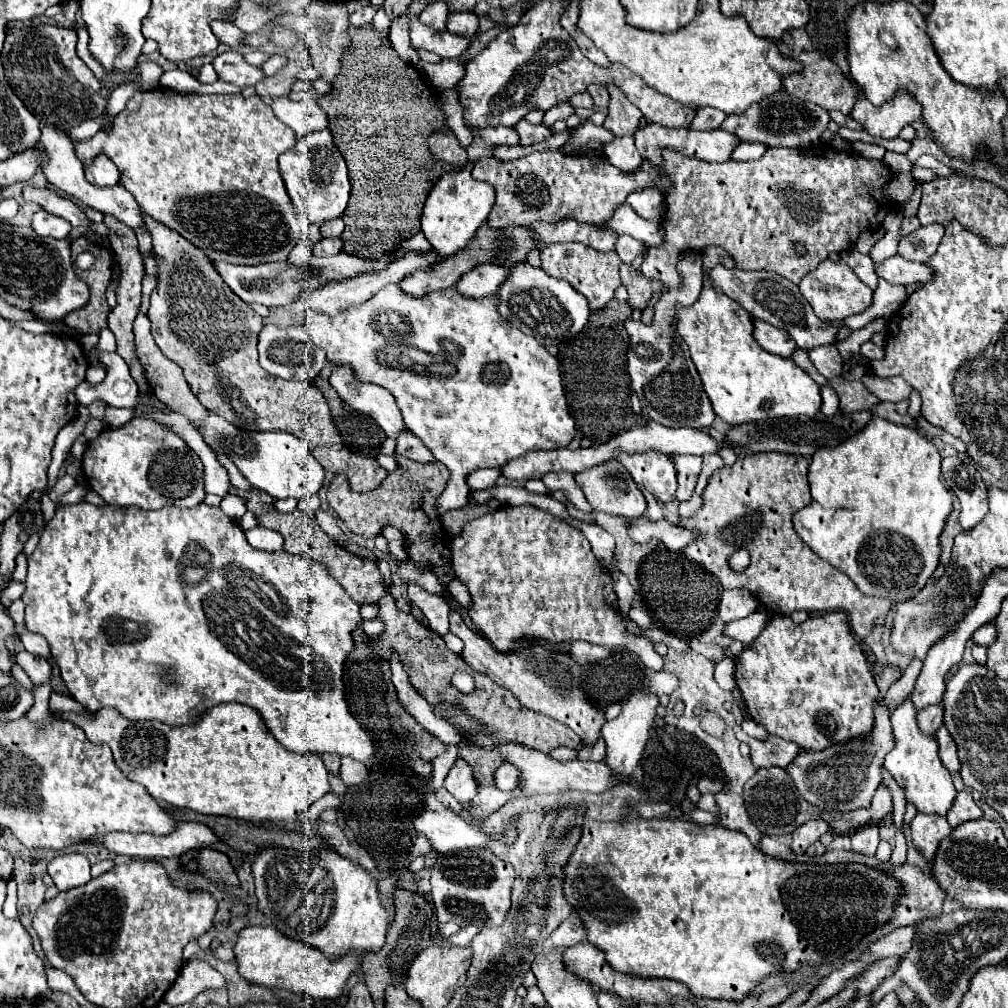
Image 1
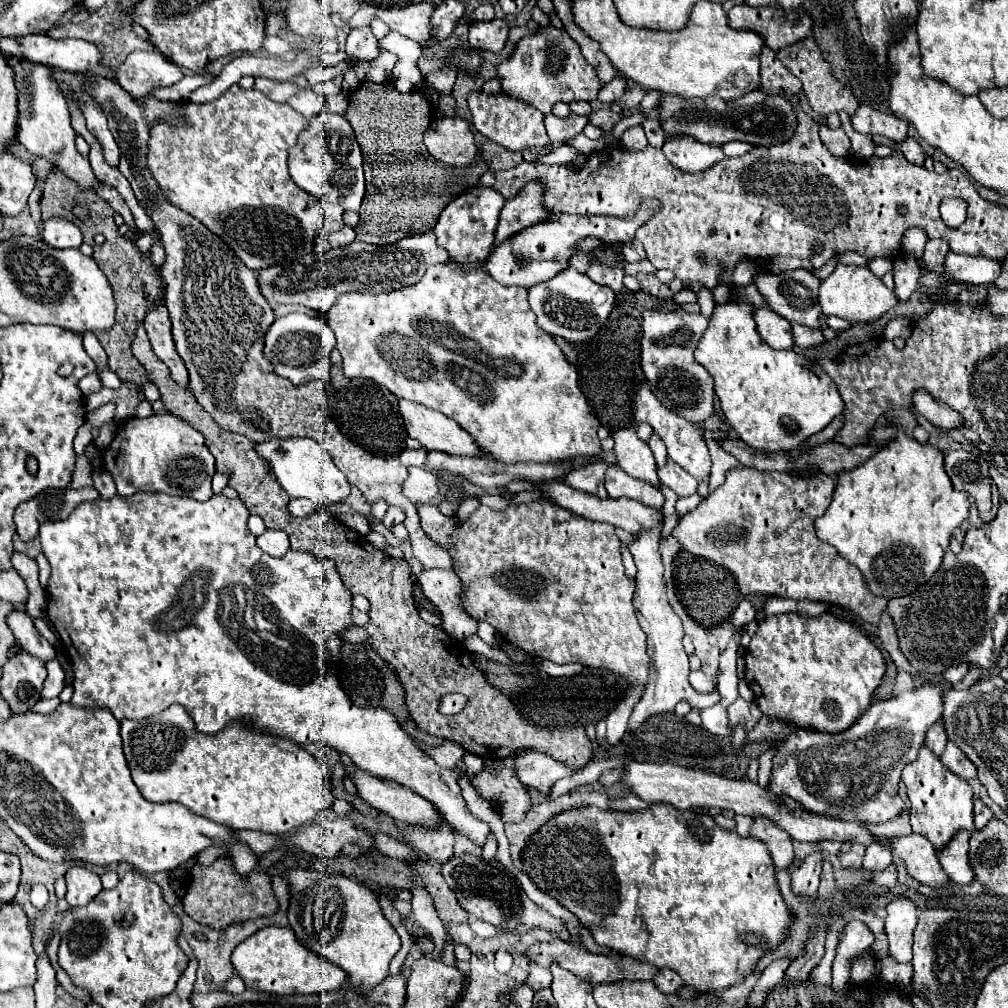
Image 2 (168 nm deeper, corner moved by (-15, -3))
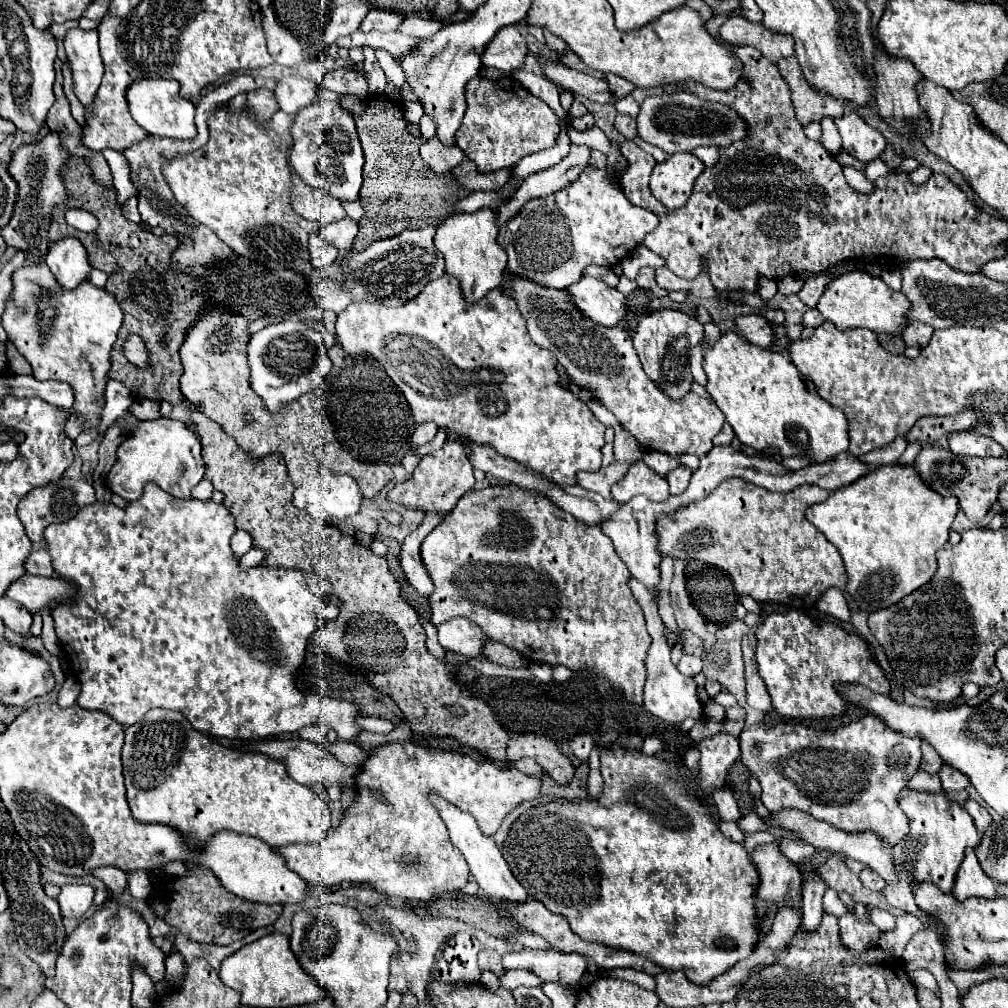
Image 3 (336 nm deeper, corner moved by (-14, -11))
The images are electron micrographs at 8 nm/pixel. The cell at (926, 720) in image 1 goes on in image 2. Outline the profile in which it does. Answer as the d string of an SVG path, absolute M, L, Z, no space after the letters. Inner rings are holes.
M942 722L932 724L932 728L928 730L928 736L926 736L926 746L932 750L932 754L940 756L946 748L946 742L948 742L948 738L946 738L946 732L942 728Z

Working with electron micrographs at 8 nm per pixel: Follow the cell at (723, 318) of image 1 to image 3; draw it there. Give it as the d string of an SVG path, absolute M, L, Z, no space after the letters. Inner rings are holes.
M727 330L713 346L703 344L703 370L707 374L707 392L725 414L741 444L755 450L777 448L783 458L811 454L811 458L819 464L847 450L847 416L837 406L821 398L815 384L805 380L795 364L783 354L763 350L743 340L733 330Z

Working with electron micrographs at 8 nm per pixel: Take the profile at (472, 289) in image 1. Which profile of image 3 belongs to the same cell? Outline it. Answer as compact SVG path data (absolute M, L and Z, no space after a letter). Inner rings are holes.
M587 166L583 176L563 188L563 192L527 202L511 224L499 228L497 242L509 254L509 276L531 280L543 288L567 288L591 264L619 264L657 224L659 216L631 204L607 170Z

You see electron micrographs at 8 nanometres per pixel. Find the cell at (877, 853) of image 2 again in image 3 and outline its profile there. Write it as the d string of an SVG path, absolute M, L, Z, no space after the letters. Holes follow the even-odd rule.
M865 868L865 870L859 874L859 878L861 878L863 886L869 888L869 890L883 890L883 888L885 888L885 880L883 880L875 870L871 870L871 868Z

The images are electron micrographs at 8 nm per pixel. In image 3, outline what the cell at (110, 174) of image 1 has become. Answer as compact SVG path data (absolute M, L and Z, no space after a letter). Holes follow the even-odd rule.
M73 28L65 36L67 60L73 74L73 92L83 104L83 110L89 112L97 88L103 78L103 62L99 56L97 32Z

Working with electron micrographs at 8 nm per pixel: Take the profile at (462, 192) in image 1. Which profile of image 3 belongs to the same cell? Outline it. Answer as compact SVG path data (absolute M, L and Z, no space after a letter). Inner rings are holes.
M481 208L477 212L461 212L453 214L437 226L437 234L433 238L435 248L445 256L447 272L461 282L461 288L467 300L475 302L483 298L491 288L503 282L503 270L507 264L507 254L497 244L499 224L497 214L491 208Z

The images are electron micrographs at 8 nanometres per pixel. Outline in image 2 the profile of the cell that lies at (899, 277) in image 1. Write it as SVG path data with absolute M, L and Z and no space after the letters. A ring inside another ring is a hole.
M948 252L946 256L948 278L970 284L990 284L1000 276L1002 262L996 262L986 256L964 256Z

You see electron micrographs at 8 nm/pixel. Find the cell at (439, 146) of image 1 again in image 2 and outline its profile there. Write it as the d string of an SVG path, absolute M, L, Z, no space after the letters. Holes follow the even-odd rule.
M436 116L432 126L424 132L424 144L436 160L448 166L468 166L476 156L474 134L470 124L460 116Z

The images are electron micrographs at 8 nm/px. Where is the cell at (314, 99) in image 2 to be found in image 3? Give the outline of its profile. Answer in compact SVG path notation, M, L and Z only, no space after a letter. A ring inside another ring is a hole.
M299 76L281 78L279 86L275 88L275 96L277 96L279 108L287 114L295 114L299 112L299 108L305 108L317 100L315 84Z

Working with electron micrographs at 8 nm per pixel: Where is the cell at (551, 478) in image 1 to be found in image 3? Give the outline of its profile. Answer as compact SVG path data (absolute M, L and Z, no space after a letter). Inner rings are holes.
M609 464L607 468L601 468L597 472L579 472L577 474L577 484L583 486L585 490L599 492L603 498L611 498L611 494L609 494L611 486L619 478L623 478L627 468L629 468L627 464Z

